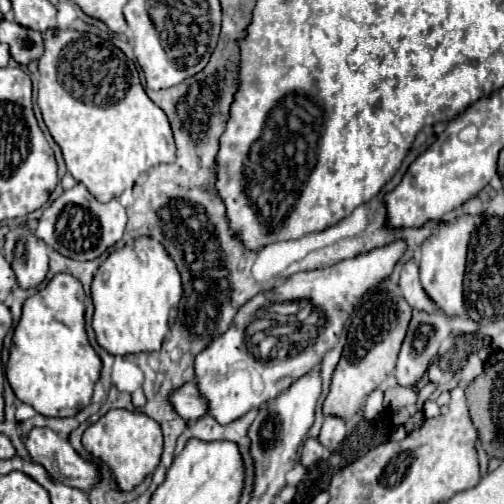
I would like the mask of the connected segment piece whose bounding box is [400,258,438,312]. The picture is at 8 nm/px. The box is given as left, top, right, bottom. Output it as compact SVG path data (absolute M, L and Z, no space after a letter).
M412 258L402 266L400 272L400 292L406 298L406 302L412 308L424 310L424 312L438 312L436 302L432 302L432 298L428 298L428 294L424 292L422 284L420 284L420 272L418 272L418 262Z

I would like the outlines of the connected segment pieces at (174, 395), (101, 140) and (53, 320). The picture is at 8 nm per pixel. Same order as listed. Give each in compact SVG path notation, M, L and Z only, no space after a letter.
M186 382L184 386L172 390L168 394L168 402L172 404L172 408L186 420L198 420L200 416L206 414L206 400L200 396L198 388L194 382Z
M46 30L44 54L38 62L38 106L42 118L62 148L68 172L82 182L98 202L118 198L136 178L162 162L176 160L170 122L144 92L138 70L114 44L78 30Z
M56 274L56 278L52 278L44 290L40 290L38 294L34 294L24 302L22 318L12 338L10 360L6 364L6 378L16 398L22 400L24 404L30 404L42 416L56 416L56 418L76 416L82 408L90 404L92 390L100 380L102 360L86 336L84 310L86 310L84 290L80 286L80 280L72 278L70 274Z

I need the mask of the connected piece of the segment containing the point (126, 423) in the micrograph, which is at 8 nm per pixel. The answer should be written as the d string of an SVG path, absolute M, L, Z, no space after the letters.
M120 408L110 410L98 422L90 424L82 436L82 444L94 458L100 458L110 466L120 490L132 490L158 466L162 454L162 430L150 416Z

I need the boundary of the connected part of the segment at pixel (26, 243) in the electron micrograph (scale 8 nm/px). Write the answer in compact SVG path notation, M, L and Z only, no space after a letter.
M26 226L10 230L4 244L4 258L12 266L20 288L38 286L48 272L48 246Z

